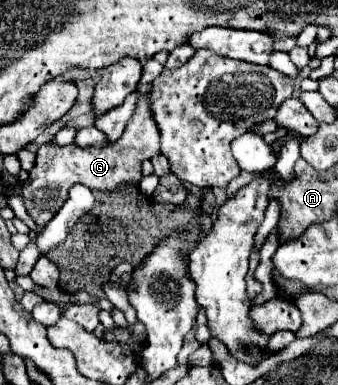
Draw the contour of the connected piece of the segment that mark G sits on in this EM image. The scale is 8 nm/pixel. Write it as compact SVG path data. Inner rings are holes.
M144 93L140 97L140 105L136 107L136 117L132 117L128 129L114 145L108 147L92 145L80 149L76 145L58 147L54 143L44 143L40 149L40 157L34 169L30 171L30 187L28 183L24 183L20 187L20 195L24 197L28 215L34 219L34 223L44 227L58 213L60 205L66 201L68 185L80 183L90 189L112 191L122 183L138 183L142 177L142 167L140 167L142 161L152 159L156 155L160 155L160 131L154 121L150 95Z

